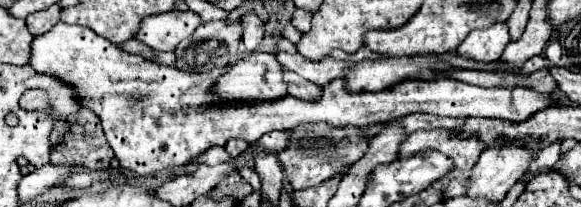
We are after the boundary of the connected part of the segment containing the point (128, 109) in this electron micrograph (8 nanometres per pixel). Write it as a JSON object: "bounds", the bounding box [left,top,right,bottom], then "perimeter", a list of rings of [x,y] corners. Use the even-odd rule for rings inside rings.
{"bounds":[30,21,556,175],"perimeter":[[[62,21],[54,25],[50,33],[44,33],[34,39],[30,65],[38,73],[46,73],[50,77],[56,77],[58,81],[64,81],[66,85],[72,85],[76,93],[76,101],[80,101],[82,107],[96,111],[96,115],[100,117],[106,139],[110,147],[114,149],[120,161],[120,167],[130,169],[138,175],[152,175],[162,169],[186,165],[194,157],[204,153],[206,149],[214,145],[226,145],[226,141],[234,137],[242,137],[244,141],[254,143],[264,133],[286,131],[300,123],[326,121],[326,123],[332,123],[334,127],[344,127],[344,125],[364,127],[364,125],[374,125],[376,121],[388,123],[392,119],[406,117],[410,113],[432,113],[432,115],[446,115],[446,117],[490,117],[490,119],[496,117],[504,121],[524,121],[532,117],[532,113],[538,113],[540,109],[552,107],[556,103],[552,93],[540,93],[524,85],[498,85],[498,87],[486,89],[486,87],[474,87],[468,83],[446,79],[446,77],[438,77],[436,81],[400,81],[400,85],[392,85],[392,89],[384,89],[380,93],[368,93],[368,91],[352,93],[346,89],[344,77],[338,77],[322,87],[322,97],[318,101],[302,101],[288,93],[276,101],[236,103],[230,99],[220,99],[212,91],[218,77],[224,75],[228,67],[212,69],[208,73],[188,73],[176,67],[158,65],[156,61],[152,63],[150,59],[122,51],[118,45],[96,35],[88,27],[68,25]]]}

